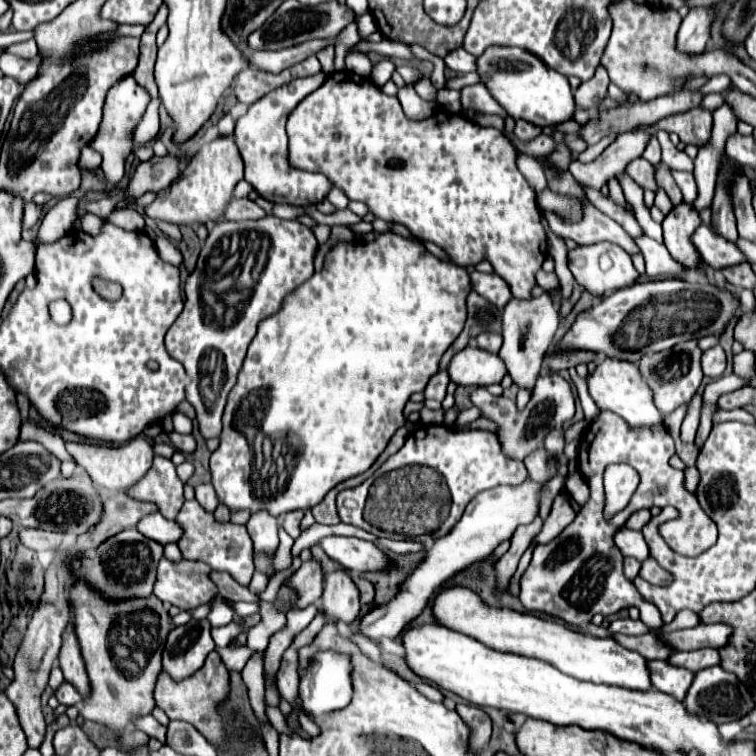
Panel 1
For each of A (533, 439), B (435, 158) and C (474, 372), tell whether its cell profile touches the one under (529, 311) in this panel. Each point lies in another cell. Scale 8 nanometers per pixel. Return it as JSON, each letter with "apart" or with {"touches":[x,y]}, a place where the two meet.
{"A":{"touches":[535,382]},"B":{"touches":[522,299]},"C":{"touches":[503,362]}}

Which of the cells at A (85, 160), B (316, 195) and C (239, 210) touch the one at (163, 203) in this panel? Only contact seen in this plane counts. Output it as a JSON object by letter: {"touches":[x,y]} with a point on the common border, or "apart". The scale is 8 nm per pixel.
{"A":"apart","B":{"touches":[240,156]},"C":{"touches":[225,208]}}

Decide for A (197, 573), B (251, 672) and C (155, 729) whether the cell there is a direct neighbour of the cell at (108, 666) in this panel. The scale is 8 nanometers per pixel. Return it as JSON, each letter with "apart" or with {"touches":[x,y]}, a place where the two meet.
{"A":{"touches":[160,600]},"B":"apart","C":{"touches":[140,717]}}

